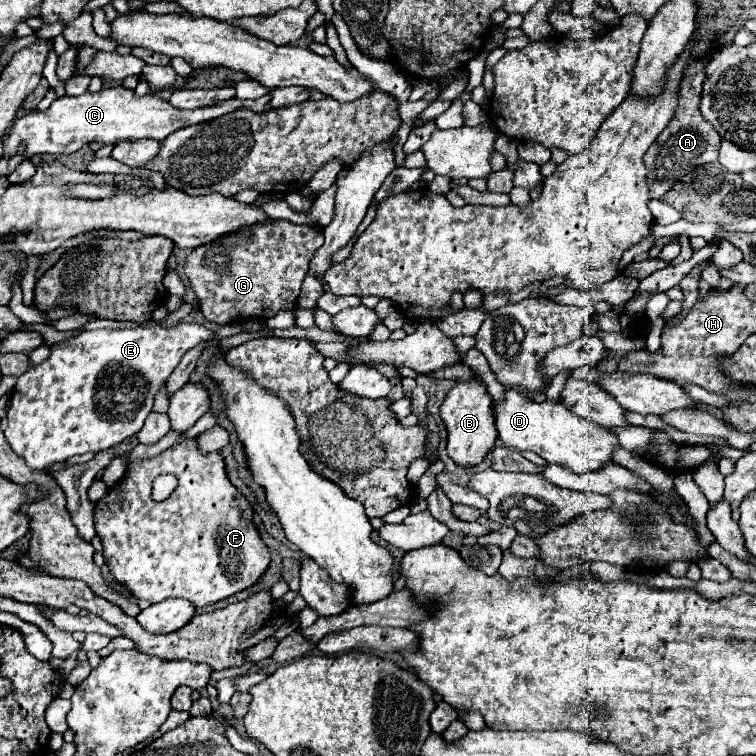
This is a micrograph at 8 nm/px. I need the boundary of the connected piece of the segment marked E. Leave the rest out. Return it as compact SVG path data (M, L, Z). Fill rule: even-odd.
M179 324L175 328L137 328L137 330L93 330L53 344L51 356L25 372L13 392L7 410L9 426L5 438L17 456L33 470L47 470L53 464L65 462L71 456L107 450L125 438L131 438L143 428L147 414L153 408L153 396L159 386L167 382L181 356L203 340L220 340L242 332L240 324L220 327L217 332L207 330L201 324Z

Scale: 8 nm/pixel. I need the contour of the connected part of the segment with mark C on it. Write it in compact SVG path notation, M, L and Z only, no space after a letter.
M111 86L111 88L101 88L99 92L85 92L81 96L61 96L57 98L47 110L31 110L23 118L19 118L9 136L3 140L3 156L15 156L19 148L23 148L25 158L33 158L35 154L73 154L77 152L83 144L91 142L103 142L103 144L117 144L123 140L141 140L141 138L155 138L163 142L169 134L173 134L179 128L193 126L207 122L211 118L223 116L227 112L233 112L241 106L247 106L255 112L267 110L269 108L269 94L257 98L257 100L223 100L219 104L195 108L195 110L177 110L173 108L167 100L155 96L155 94L145 94L137 98L133 90L127 90L123 86Z

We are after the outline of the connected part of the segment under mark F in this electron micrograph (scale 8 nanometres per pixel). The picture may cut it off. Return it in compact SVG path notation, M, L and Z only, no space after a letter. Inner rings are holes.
M187 438L155 458L133 460L125 476L95 502L95 530L103 542L103 556L113 580L127 586L135 598L161 602L167 598L185 598L195 608L209 606L259 580L271 562L255 524L249 500L231 484L221 452L203 454L195 438ZM161 474L175 474L177 488L163 502L153 502L153 480Z

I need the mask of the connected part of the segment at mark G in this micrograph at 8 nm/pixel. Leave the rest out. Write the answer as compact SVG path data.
M271 220L271 224L249 224L237 232L219 236L211 244L195 248L187 258L185 274L197 294L197 302L207 320L229 324L239 318L269 318L283 308L297 306L309 262L321 244L323 232L317 226L297 228L291 226L289 220Z

